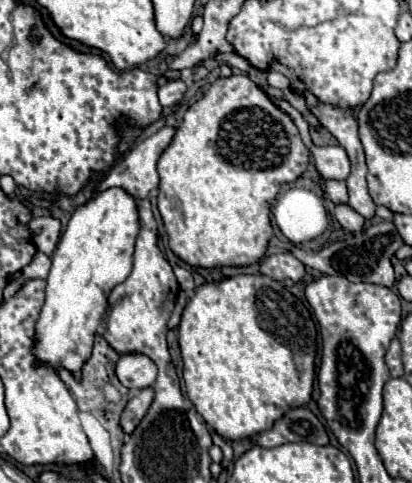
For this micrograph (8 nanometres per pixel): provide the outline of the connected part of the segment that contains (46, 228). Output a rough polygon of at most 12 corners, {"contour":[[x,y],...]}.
{"contour":[[33,218],[37,250],[47,256],[59,244],[61,220]]}

